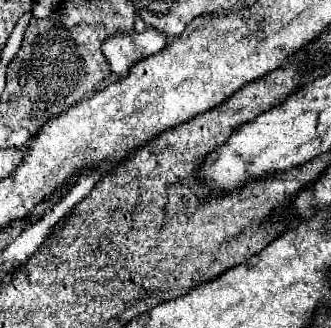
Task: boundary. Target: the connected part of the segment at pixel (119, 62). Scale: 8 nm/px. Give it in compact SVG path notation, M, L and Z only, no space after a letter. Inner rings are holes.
M147 28L145 32L129 32L129 34L115 34L103 44L103 54L119 78L129 74L131 66L151 54L157 54L167 44L167 36L157 32L155 28Z

